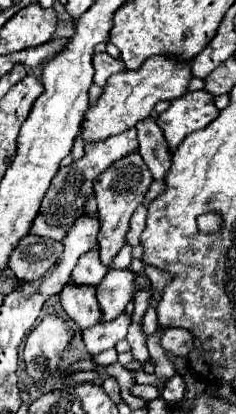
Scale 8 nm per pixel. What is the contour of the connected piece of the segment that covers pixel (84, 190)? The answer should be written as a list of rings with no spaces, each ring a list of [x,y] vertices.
[[[127,129],[119,135],[107,137],[103,141],[95,141],[95,143],[87,143],[85,145],[85,155],[77,161],[73,161],[67,167],[61,167],[59,173],[55,175],[55,179],[51,181],[49,191],[45,193],[43,201],[41,201],[41,209],[33,221],[33,227],[29,233],[39,235],[39,237],[49,237],[55,241],[63,241],[67,231],[73,227],[73,223],[85,213],[85,203],[89,197],[93,197],[93,181],[99,173],[103,173],[107,167],[111,167],[115,161],[123,159],[125,155],[137,151],[137,133],[135,129]]]

